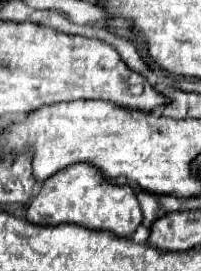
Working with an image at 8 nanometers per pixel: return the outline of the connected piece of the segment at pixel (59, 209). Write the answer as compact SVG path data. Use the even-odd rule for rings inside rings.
M77 163L43 181L39 195L25 207L25 219L35 225L75 223L95 231L111 231L117 237L129 237L141 223L141 209L131 187L111 185L95 167Z

